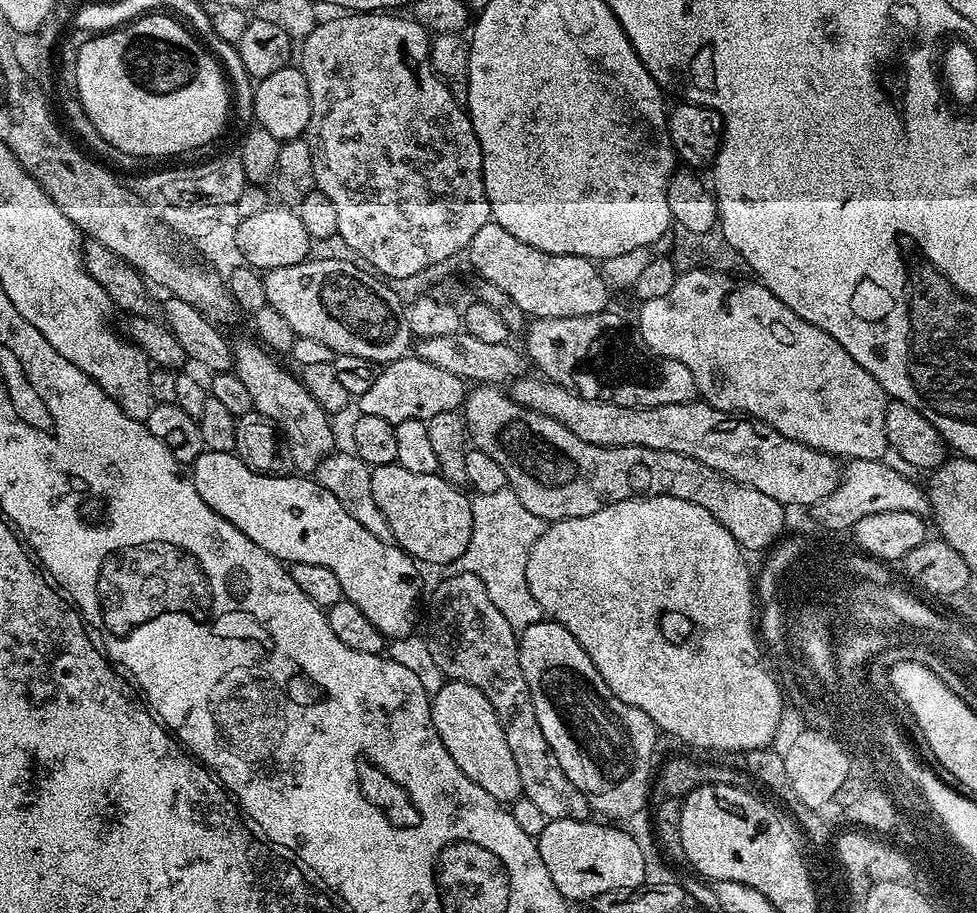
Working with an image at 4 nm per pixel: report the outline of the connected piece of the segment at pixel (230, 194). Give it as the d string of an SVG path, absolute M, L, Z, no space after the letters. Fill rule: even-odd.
M239 155L216 156L201 164L188 164L185 168L164 168L149 176L123 177L122 183L138 198L153 206L226 206L238 202L242 190L249 184Z

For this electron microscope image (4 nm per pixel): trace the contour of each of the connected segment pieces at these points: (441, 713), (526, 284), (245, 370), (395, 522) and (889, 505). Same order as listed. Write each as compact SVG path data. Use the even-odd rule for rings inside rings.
M448 680L431 697L432 725L438 730L438 738L442 738L442 746L458 762L458 770L466 774L490 798L500 801L501 805L511 805L512 801L522 795L522 778L518 775L518 765L514 762L514 754L510 754L510 746L506 742L506 734L502 734L502 726L498 722L498 714L494 714L494 706L478 690L478 686L470 686L466 682Z
M489 222L474 234L468 244L466 257L472 263L471 271L477 276L486 278L494 286L510 294L518 306L532 318L582 318L582 314L598 314L609 307L608 292L610 285L601 275L601 269L595 263L581 256L555 256L546 254L510 234L510 230L502 230L495 222Z
M255 339L252 340L240 340L232 344L235 374L242 378L253 409L272 421L282 433L291 467L300 474L315 473L318 465L332 455L337 447L336 436L328 425L330 416L311 396L299 375L291 376L276 361L279 359L273 353Z
M398 463L387 464L386 466L378 466L372 468L372 477L370 478L370 490L374 490L374 502L378 502L378 510L382 510L382 514L386 516L386 522L390 522L390 530L392 531L392 539L402 549L407 552L413 560L424 564L452 564L455 565L460 559L460 555L466 550L466 546L470 546L470 538L472 537L472 502L466 495L463 496L461 489L457 485L452 484L449 480L445 480L439 474L414 474L410 470L406 470Z
M883 459L848 460L840 485L826 499L811 505L812 520L822 527L848 530L858 522L858 518L866 518L866 514L882 514L886 510L902 510L906 514L927 517L932 511L928 493L912 480L911 475L898 473L896 469L886 466Z

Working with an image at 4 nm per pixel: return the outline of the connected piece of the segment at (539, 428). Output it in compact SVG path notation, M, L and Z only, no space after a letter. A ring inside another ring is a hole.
M476 386L467 393L462 405L462 415L467 439L471 447L482 450L502 470L508 479L508 487L530 510L530 514L538 514L546 522L569 520L570 518L586 518L614 502L637 500L639 496L669 496L682 498L682 502L694 502L694 506L702 506L702 510L710 510L726 530L740 544L741 549L749 553L771 549L785 535L785 505L774 498L761 494L745 484L727 480L718 470L698 462L694 458L686 458L686 454L678 454L670 450L650 450L646 446L594 446L590 442L582 442L562 422L554 422L546 414L538 414L518 402L514 402L507 391L496 386Z

